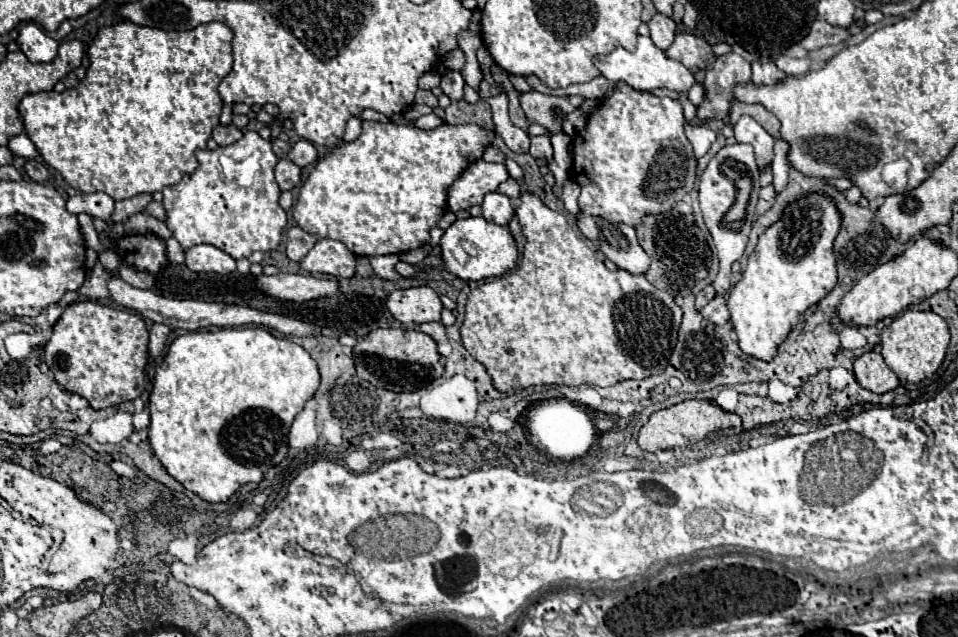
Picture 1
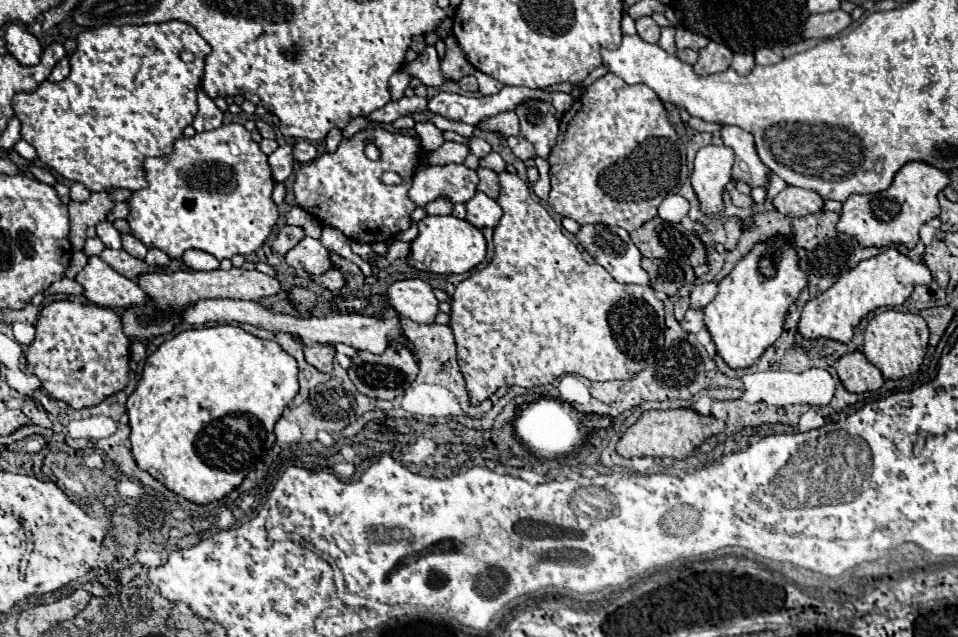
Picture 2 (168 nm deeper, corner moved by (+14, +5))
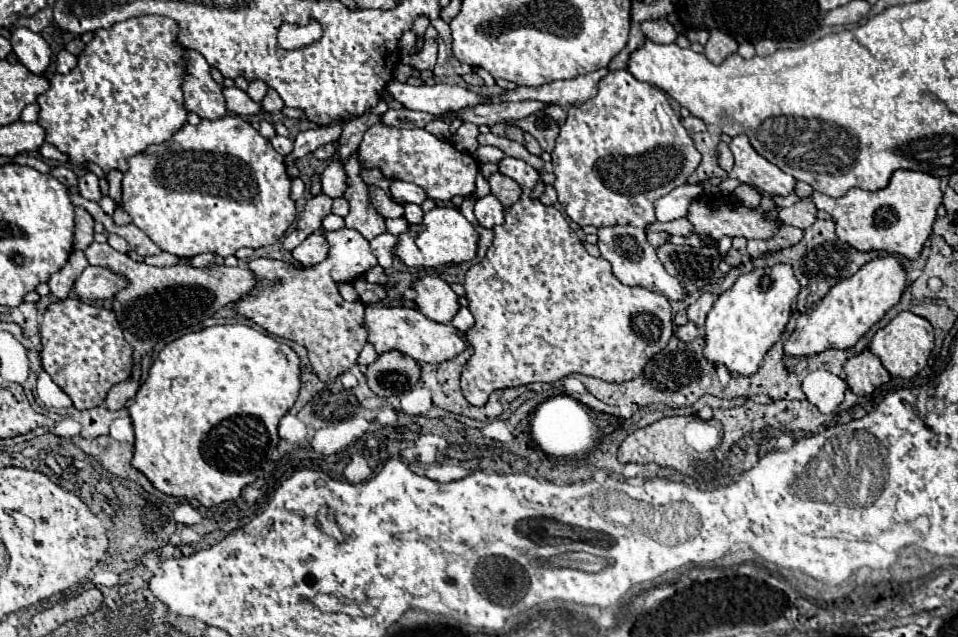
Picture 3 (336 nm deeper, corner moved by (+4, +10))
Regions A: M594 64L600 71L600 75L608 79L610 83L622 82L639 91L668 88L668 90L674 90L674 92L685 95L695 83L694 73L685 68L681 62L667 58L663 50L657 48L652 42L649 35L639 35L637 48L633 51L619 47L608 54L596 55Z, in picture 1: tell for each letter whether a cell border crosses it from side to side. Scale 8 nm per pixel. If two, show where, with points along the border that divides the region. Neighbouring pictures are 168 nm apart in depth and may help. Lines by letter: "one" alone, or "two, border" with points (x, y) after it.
A: one

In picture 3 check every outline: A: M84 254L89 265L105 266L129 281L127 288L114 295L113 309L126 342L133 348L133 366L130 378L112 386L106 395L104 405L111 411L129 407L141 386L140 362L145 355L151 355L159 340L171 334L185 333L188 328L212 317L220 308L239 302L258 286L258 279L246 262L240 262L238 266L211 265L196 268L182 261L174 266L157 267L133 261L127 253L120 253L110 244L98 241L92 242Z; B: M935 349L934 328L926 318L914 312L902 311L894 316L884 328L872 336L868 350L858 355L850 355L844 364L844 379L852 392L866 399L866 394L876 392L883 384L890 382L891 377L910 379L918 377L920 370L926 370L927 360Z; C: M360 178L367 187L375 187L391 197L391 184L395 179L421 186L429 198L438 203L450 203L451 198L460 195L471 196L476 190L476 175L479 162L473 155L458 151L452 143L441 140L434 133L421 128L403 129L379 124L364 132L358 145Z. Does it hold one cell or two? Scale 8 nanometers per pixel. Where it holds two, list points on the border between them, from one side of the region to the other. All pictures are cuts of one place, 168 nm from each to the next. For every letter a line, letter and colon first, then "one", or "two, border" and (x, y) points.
A: one
B: two, border (869, 348), (881, 362), (891, 376)
C: two, border (361, 167), (376, 166), (386, 175), (395, 178)

